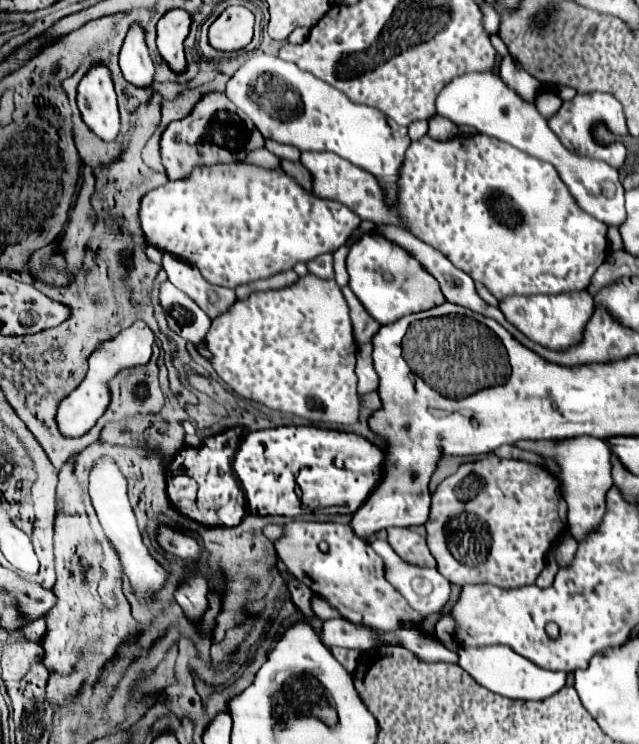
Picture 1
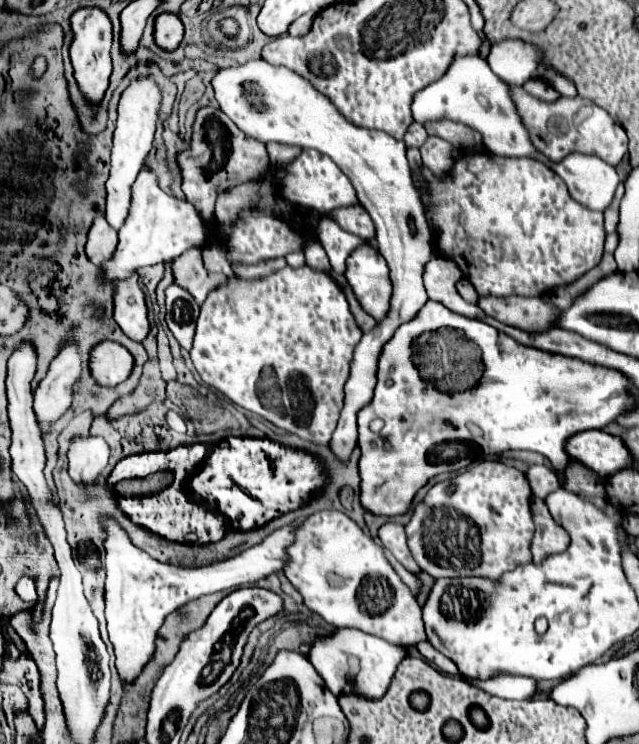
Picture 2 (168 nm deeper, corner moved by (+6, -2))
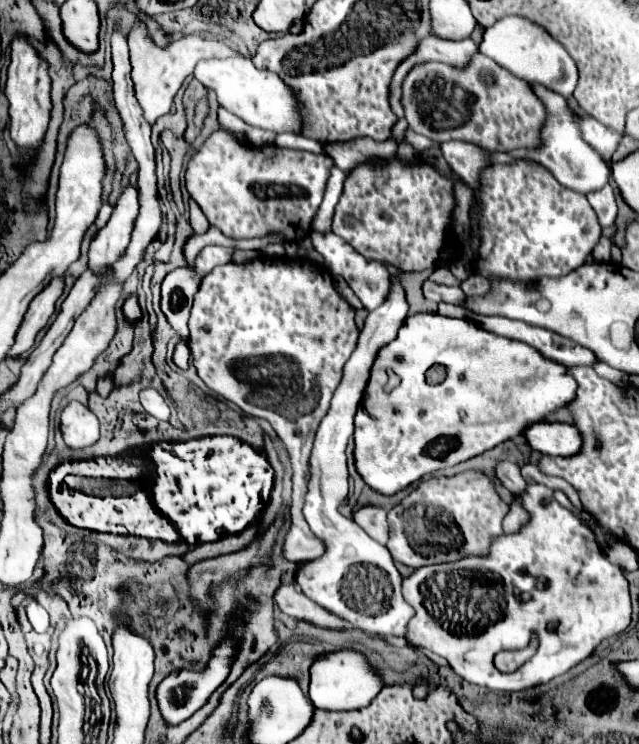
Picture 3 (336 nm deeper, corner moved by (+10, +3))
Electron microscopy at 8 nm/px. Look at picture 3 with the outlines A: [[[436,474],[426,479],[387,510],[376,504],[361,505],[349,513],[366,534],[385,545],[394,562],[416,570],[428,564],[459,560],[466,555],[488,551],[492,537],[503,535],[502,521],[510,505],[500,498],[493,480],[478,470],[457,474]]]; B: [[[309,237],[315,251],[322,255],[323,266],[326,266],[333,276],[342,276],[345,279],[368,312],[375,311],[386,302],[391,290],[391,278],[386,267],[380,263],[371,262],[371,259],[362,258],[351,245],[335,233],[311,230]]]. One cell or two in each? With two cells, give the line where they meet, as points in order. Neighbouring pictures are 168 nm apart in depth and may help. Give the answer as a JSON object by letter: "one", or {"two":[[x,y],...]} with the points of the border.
{"A":{"two":[[387,510],[386,520],[388,529],[385,544]]},"B":"one"}

